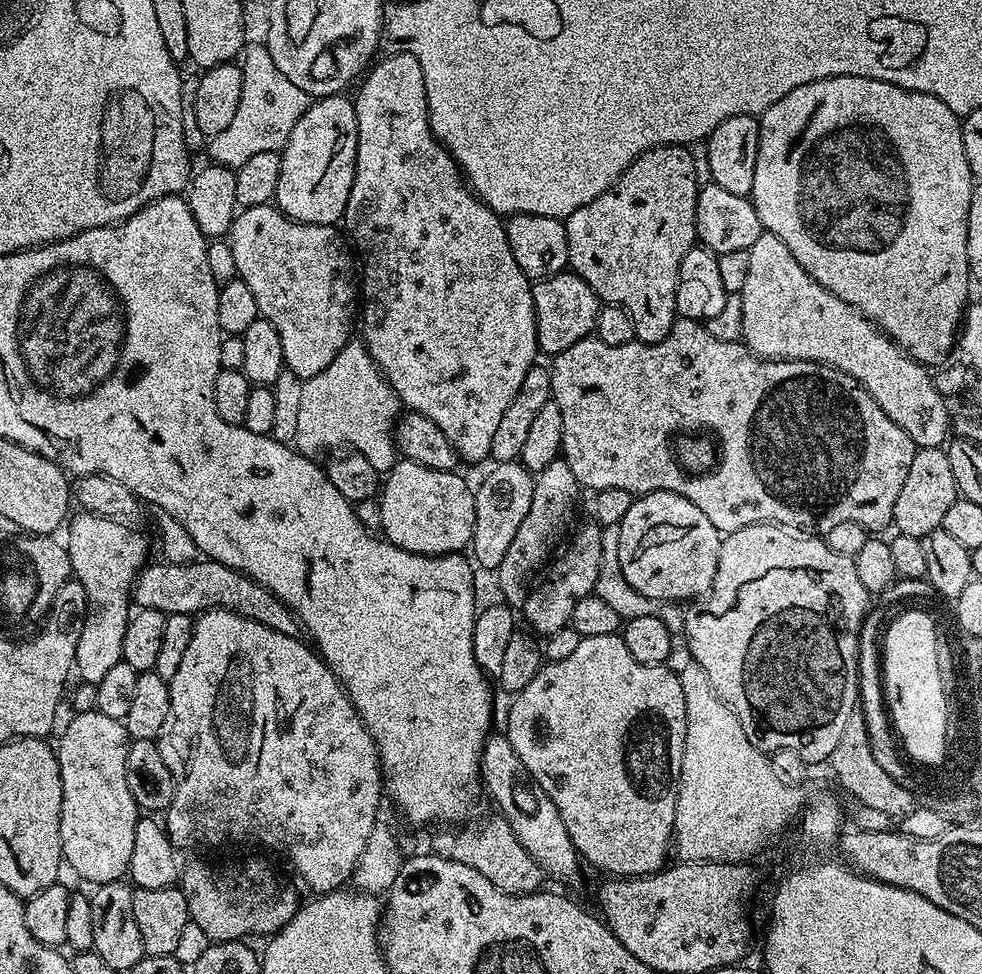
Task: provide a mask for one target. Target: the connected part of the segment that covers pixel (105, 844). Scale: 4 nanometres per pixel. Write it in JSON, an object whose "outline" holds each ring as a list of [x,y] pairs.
{"outline":[[[95,710],[88,712],[77,711],[76,717],[67,727],[66,733],[58,737],[58,743],[55,745],[58,766],[62,774],[62,814],[60,815],[60,837],[62,838],[63,863],[68,864],[84,880],[89,880],[92,886],[109,884],[115,880],[124,880],[128,876],[128,867],[130,866],[130,854],[134,850],[134,826],[136,821],[141,819],[141,809],[137,808],[134,802],[134,794],[130,794],[130,786],[126,786],[126,754],[130,737],[128,731],[124,729],[123,723],[114,718],[106,718],[106,714]]]}

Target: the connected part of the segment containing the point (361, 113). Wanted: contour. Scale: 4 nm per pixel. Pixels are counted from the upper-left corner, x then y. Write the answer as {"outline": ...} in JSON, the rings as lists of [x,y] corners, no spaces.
{"outline":[[[408,53],[385,56],[371,67],[367,76],[360,93],[354,96],[358,122],[356,169],[342,221],[343,231],[351,247],[358,253],[358,264],[362,269],[362,324],[364,320],[362,343],[366,346],[372,361],[380,367],[380,373],[394,389],[405,409],[430,418],[430,422],[434,422],[434,426],[438,426],[438,430],[446,434],[446,438],[452,443],[452,449],[456,451],[461,461],[469,460],[472,464],[478,463],[479,460],[487,461],[492,455],[490,442],[494,438],[494,430],[498,430],[502,414],[506,414],[510,402],[514,402],[514,394],[518,394],[522,381],[526,378],[526,370],[530,370],[537,363],[533,281],[528,279],[522,266],[514,262],[514,253],[510,251],[510,242],[506,238],[504,229],[505,221],[494,210],[490,210],[487,204],[480,201],[480,197],[466,183],[464,173],[461,172],[456,159],[432,133],[426,102],[426,82],[422,66],[418,66],[418,58]]]}

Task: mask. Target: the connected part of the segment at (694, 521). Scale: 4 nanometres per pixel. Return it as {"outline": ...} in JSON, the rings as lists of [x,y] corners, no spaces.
{"outline":[[[646,492],[633,499],[626,518],[618,525],[618,566],[622,570],[622,578],[634,586],[646,598],[662,600],[665,602],[691,602],[703,597],[704,593],[712,587],[714,574],[718,570],[718,554],[722,534],[694,506],[694,502],[686,502],[673,492]]]}

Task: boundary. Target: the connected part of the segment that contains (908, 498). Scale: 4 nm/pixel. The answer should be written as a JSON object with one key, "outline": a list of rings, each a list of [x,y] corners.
{"outline":[[[943,447],[917,448],[914,462],[910,462],[910,471],[906,474],[906,482],[902,482],[902,491],[898,493],[898,502],[894,502],[892,524],[895,531],[923,538],[943,525],[946,510],[954,506],[957,498],[954,473],[950,470],[947,451]]]}

